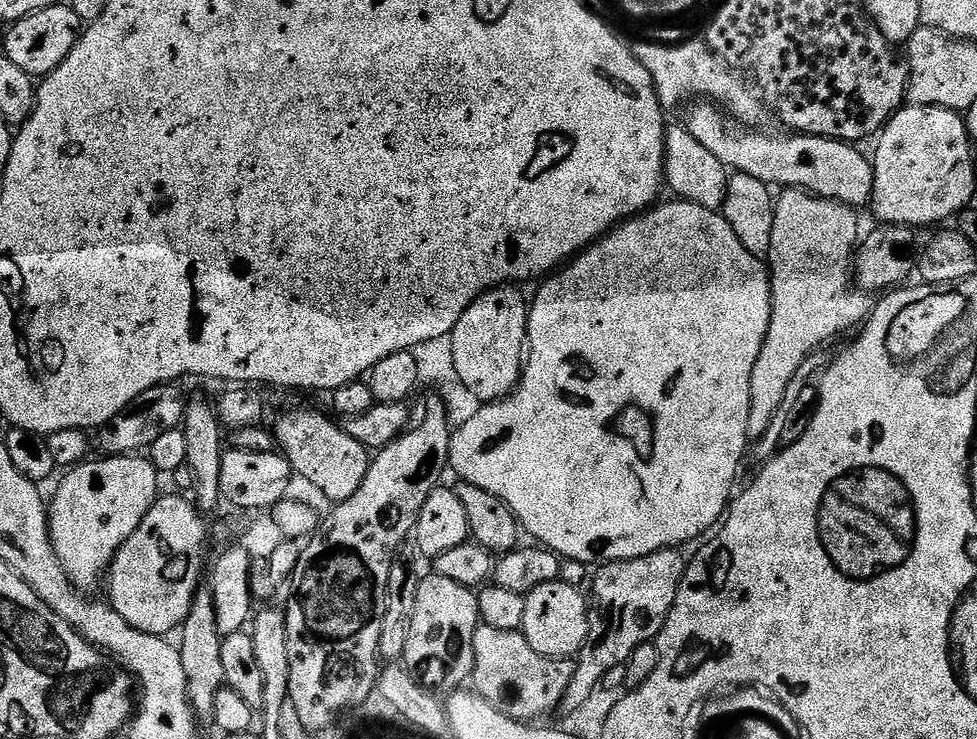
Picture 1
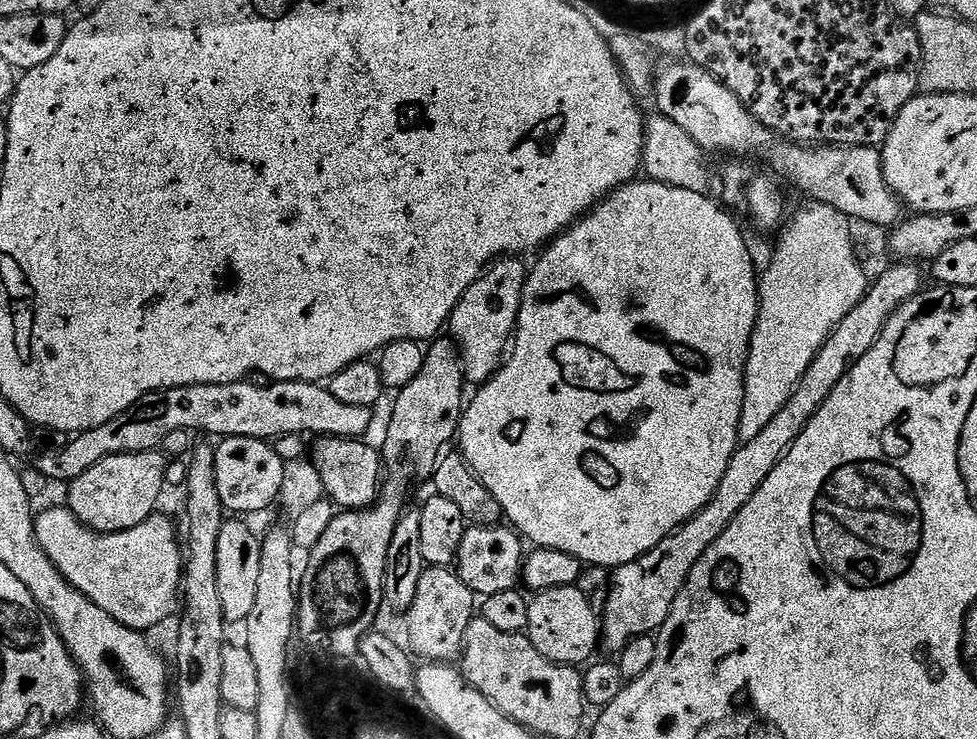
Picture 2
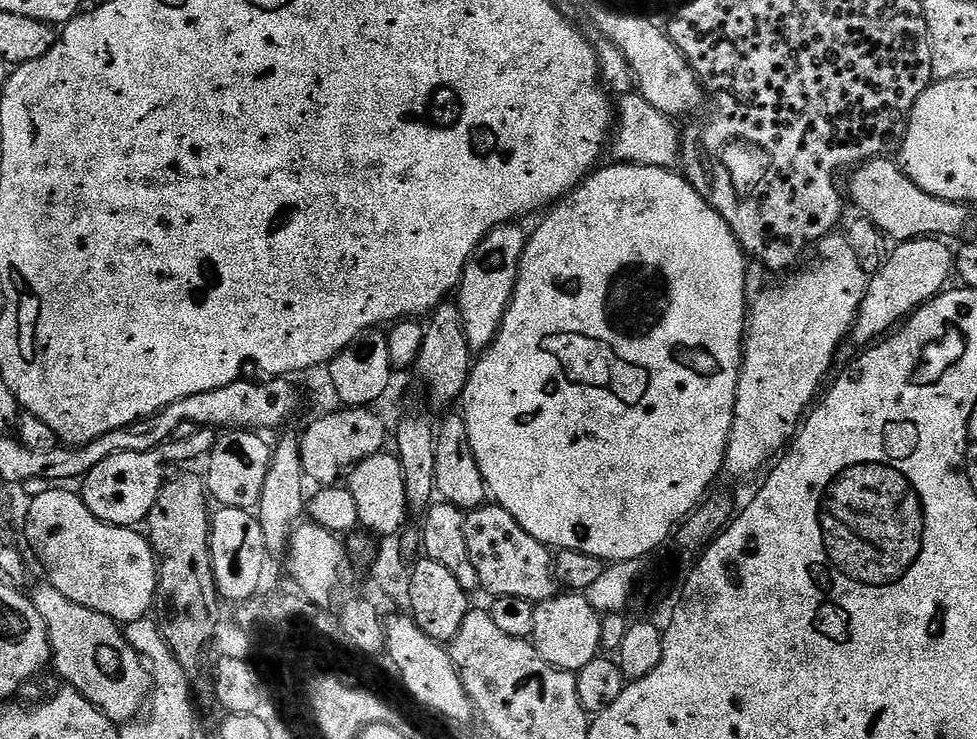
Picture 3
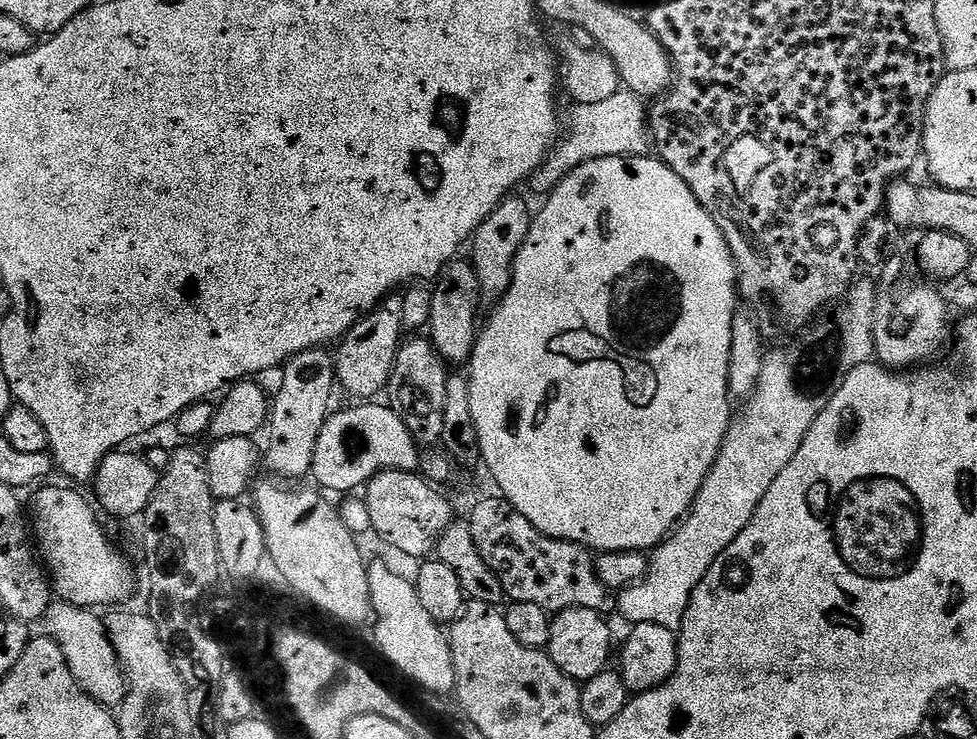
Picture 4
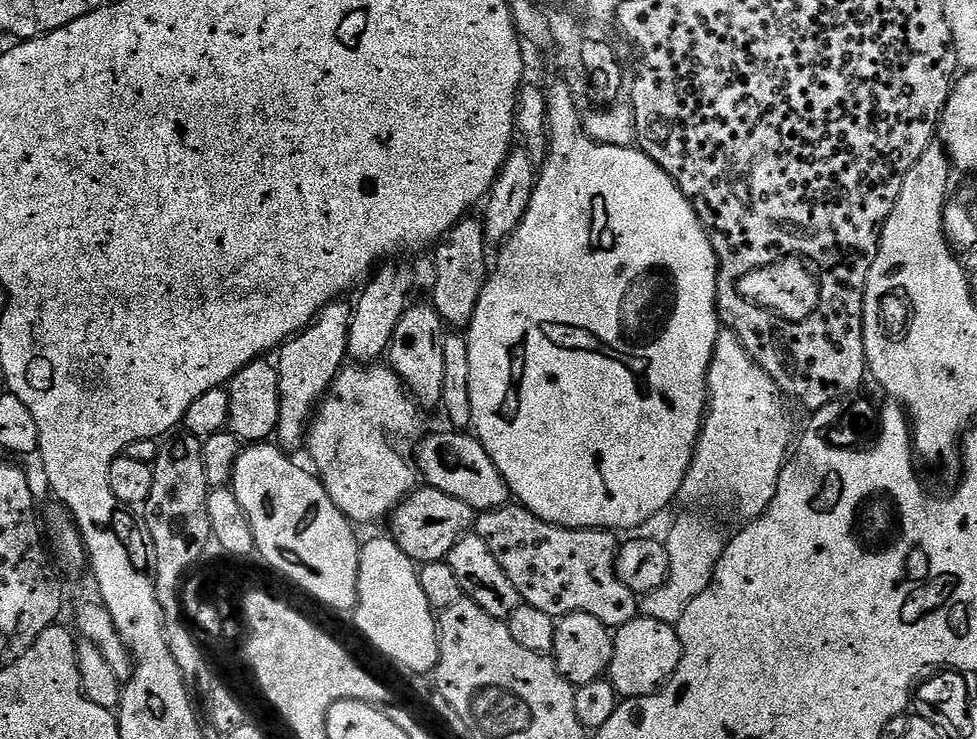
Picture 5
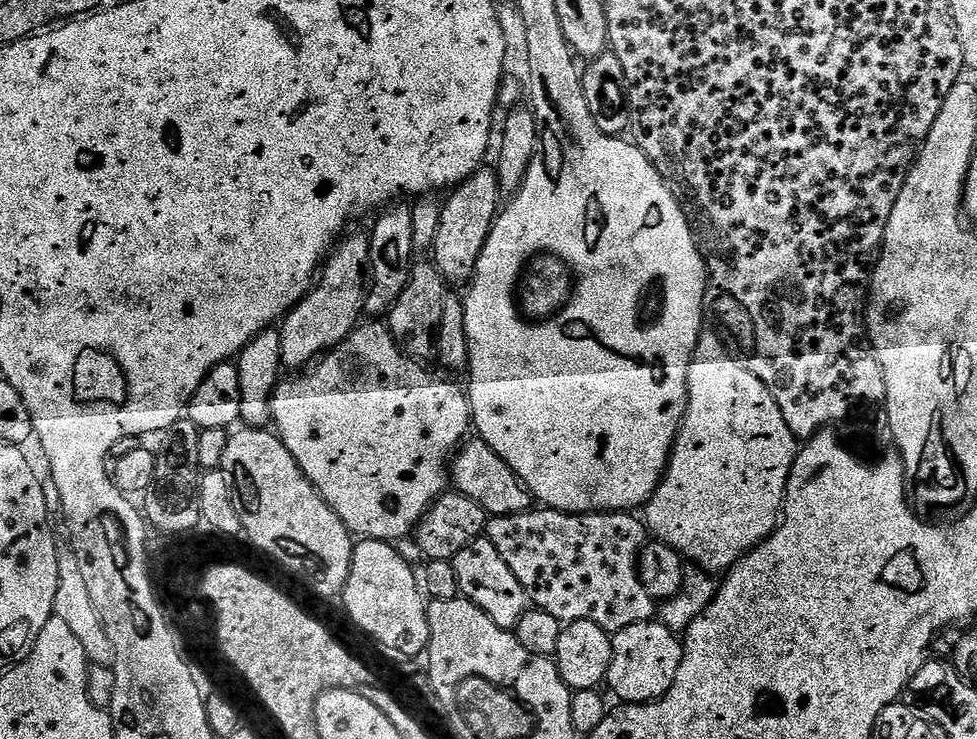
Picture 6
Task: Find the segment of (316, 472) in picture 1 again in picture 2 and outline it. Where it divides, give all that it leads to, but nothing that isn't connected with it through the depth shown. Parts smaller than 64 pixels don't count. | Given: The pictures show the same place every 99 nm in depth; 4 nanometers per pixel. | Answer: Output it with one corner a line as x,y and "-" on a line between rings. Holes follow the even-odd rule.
326,436
315,441
316,449
310,452
310,460
320,475
324,495
328,500
340,510
355,510
358,508
371,508
375,505
382,492
382,456
379,451
376,452
370,445
364,444
360,438
341,438
339,436

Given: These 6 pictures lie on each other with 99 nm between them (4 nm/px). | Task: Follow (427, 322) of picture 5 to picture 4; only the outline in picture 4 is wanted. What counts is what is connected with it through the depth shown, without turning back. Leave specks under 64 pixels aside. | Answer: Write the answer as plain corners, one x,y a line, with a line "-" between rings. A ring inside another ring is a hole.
420,338
405,339
397,350
392,373
389,374
386,387
386,403
388,407
394,409
400,415
402,422
406,422
406,430
416,439
417,444
436,446
439,445
442,438
442,406
446,398
446,382
450,372
445,361
441,360
438,353
436,353
436,348
432,345
431,340
427,338
416,339

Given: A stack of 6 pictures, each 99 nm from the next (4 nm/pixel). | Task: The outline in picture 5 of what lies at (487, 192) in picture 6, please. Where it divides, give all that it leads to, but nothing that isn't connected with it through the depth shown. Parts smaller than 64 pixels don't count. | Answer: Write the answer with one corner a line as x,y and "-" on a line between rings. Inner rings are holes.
465,218
456,223
434,248
438,282
430,294
430,303
452,330
464,330
471,324
490,271
490,252
488,256
483,219
472,219

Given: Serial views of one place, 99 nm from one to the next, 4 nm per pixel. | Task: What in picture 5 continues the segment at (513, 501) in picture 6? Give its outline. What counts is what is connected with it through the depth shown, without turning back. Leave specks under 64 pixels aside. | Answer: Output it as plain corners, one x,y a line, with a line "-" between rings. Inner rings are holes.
464,430
447,431
426,437
416,448
414,467
423,483
427,487
442,490
442,494
450,494
450,498
458,498
476,514
509,503
508,484
475,435

